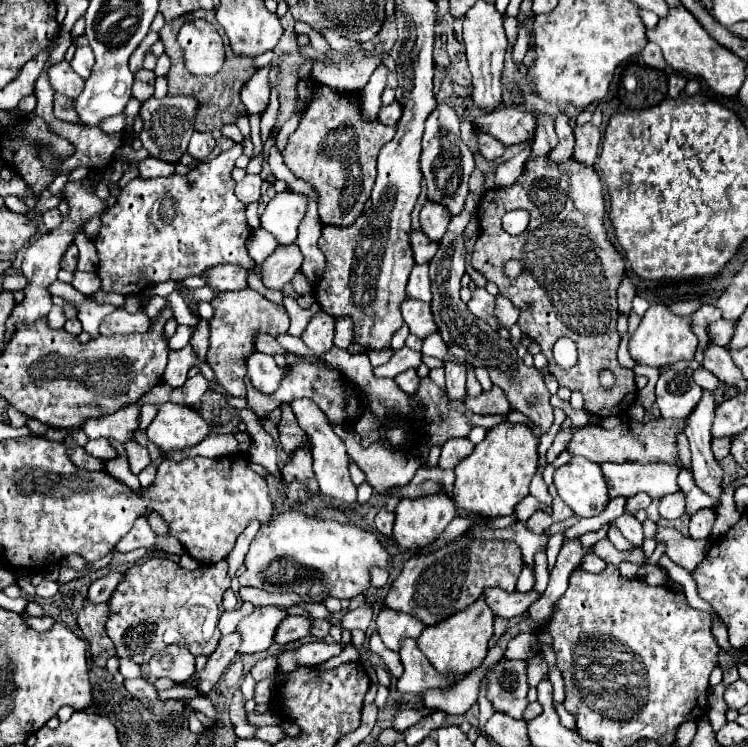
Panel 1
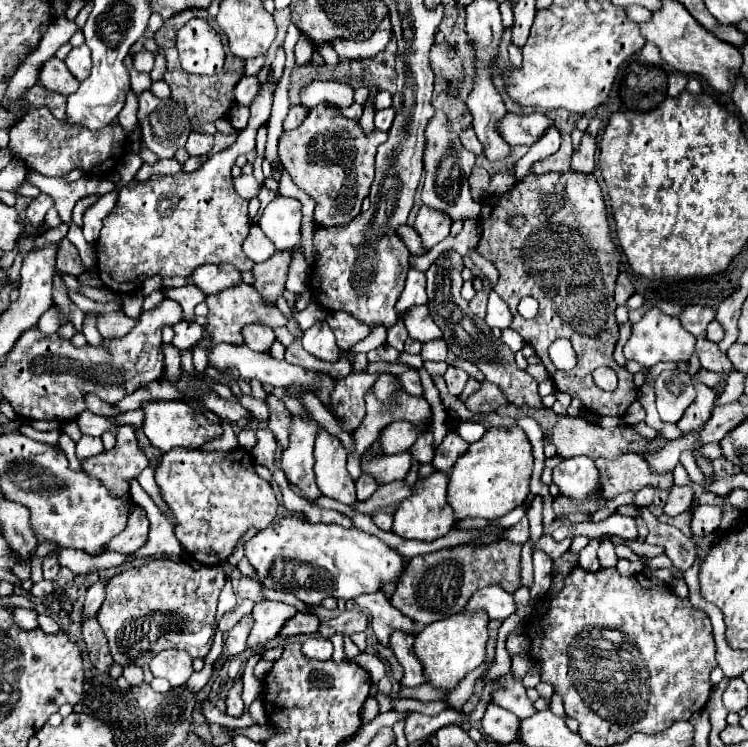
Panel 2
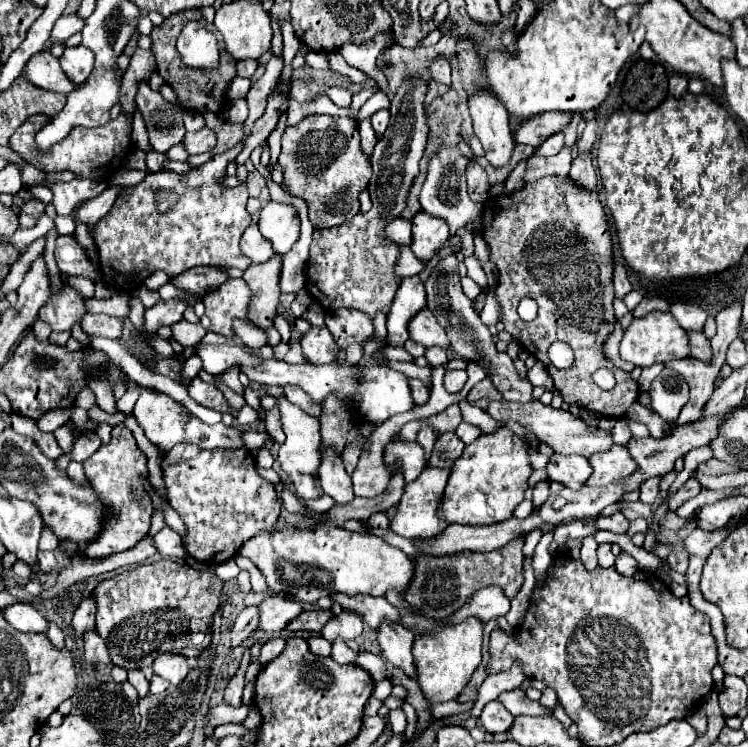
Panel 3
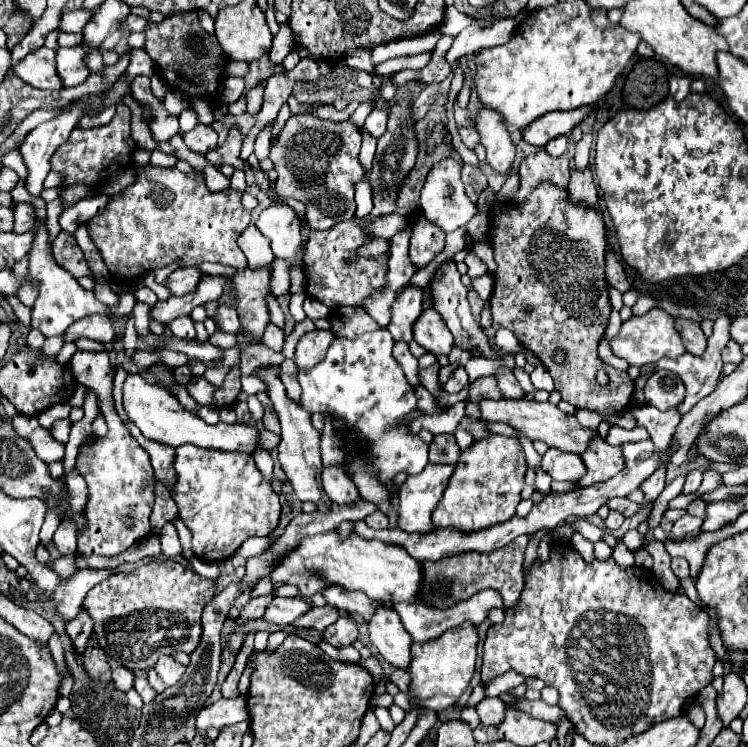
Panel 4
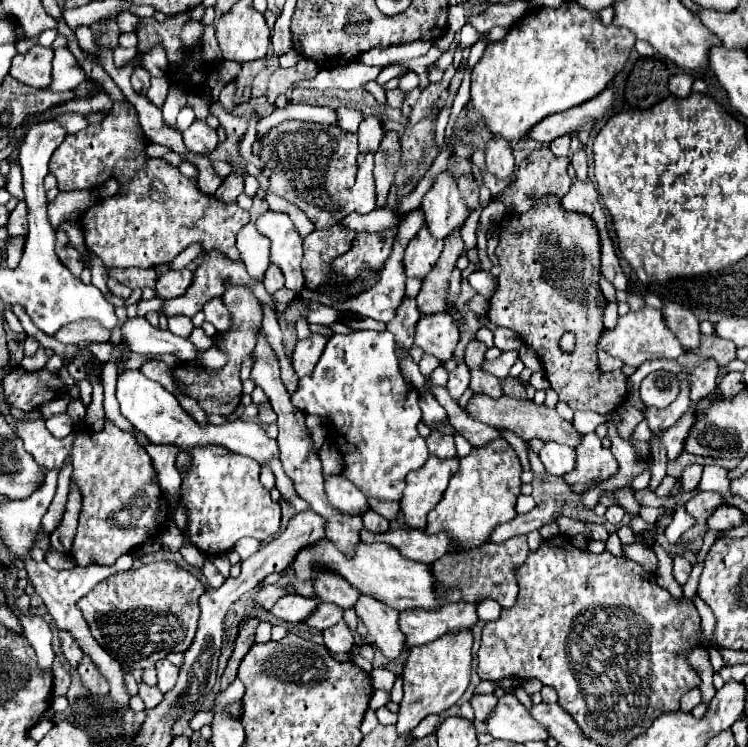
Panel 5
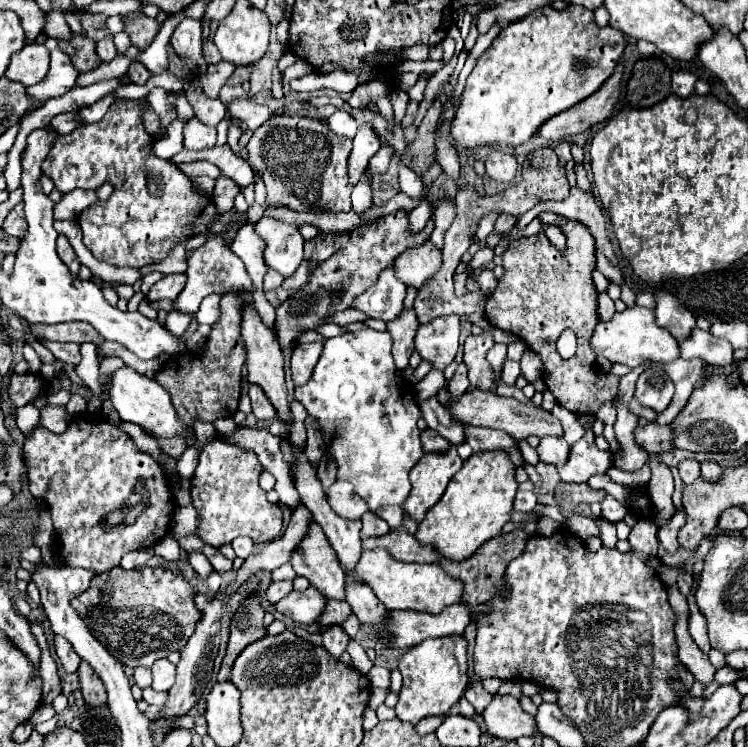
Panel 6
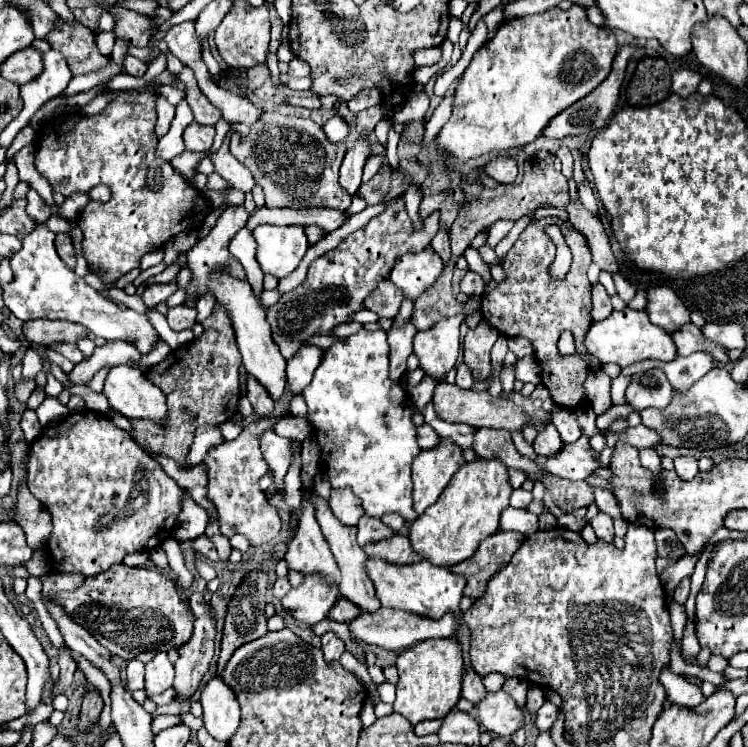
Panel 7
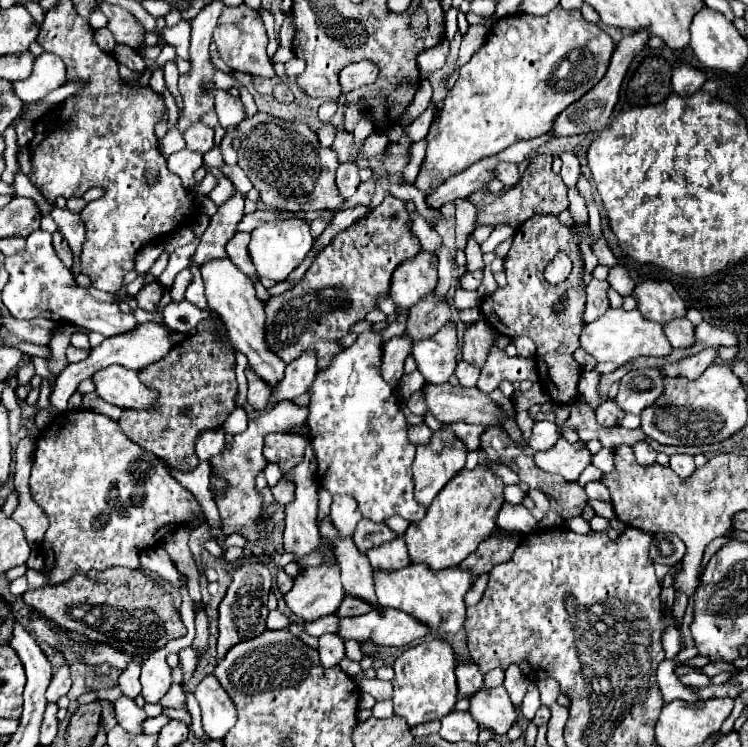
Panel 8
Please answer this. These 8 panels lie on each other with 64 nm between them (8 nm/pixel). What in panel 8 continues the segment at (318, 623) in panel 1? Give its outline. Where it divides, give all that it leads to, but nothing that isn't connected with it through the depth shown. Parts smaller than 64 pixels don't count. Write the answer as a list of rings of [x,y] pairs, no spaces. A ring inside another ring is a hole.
[[[324,634],[318,638],[318,654],[320,654],[320,664],[324,668],[338,666],[342,662],[344,654],[344,642],[338,634]]]

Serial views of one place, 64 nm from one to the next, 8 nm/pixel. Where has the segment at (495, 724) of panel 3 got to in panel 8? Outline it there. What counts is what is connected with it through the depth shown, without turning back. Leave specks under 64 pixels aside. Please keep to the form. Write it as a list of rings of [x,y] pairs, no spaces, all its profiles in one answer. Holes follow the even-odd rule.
[[[458,658],[456,662],[456,680],[458,680],[458,690],[462,696],[472,696],[474,692],[478,692],[484,686],[484,674],[480,672],[480,668],[476,668],[476,664],[464,662]]]

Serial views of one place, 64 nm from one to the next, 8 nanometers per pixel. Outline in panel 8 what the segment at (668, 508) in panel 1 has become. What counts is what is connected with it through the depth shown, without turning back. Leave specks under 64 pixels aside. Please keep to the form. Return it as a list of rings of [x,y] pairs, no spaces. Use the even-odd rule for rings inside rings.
[[[672,454],[670,456],[670,468],[680,476],[680,478],[688,478],[694,472],[694,460],[690,454]]]

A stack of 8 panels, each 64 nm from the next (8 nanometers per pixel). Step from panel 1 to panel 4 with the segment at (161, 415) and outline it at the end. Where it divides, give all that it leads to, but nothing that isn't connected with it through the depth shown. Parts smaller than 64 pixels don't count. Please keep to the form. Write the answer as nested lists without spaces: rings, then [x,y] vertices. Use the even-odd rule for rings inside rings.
[[[128,374],[124,380],[122,388],[122,406],[128,414],[128,418],[140,428],[144,438],[168,444],[168,446],[184,446],[184,444],[194,444],[202,448],[218,448],[218,450],[230,450],[230,452],[244,452],[244,454],[254,454],[260,450],[260,432],[252,424],[224,424],[218,422],[214,426],[206,424],[202,418],[190,414],[180,406],[180,402],[162,386],[146,382],[140,374]]]

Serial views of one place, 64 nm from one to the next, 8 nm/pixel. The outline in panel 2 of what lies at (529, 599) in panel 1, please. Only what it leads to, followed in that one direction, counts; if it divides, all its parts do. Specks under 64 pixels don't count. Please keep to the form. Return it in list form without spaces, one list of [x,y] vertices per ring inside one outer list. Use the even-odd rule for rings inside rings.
[[[488,586],[476,592],[472,600],[468,600],[468,604],[464,606],[464,614],[478,612],[478,610],[488,612],[490,620],[504,620],[516,610],[516,606],[512,594],[508,594],[500,586]]]

